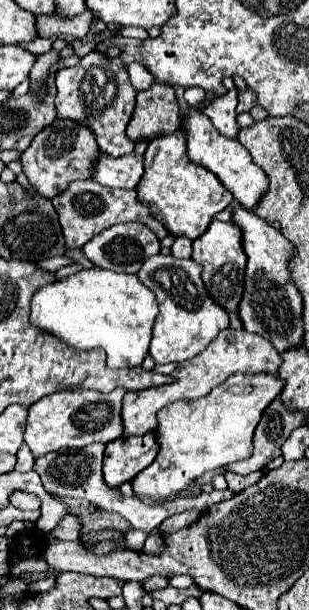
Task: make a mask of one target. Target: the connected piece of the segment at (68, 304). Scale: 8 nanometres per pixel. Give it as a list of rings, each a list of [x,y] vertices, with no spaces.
[[[90,268],[40,288],[32,298],[30,320],[78,350],[106,350],[110,368],[134,368],[148,354],[156,316],[158,304],[154,302],[154,292],[136,274]]]

